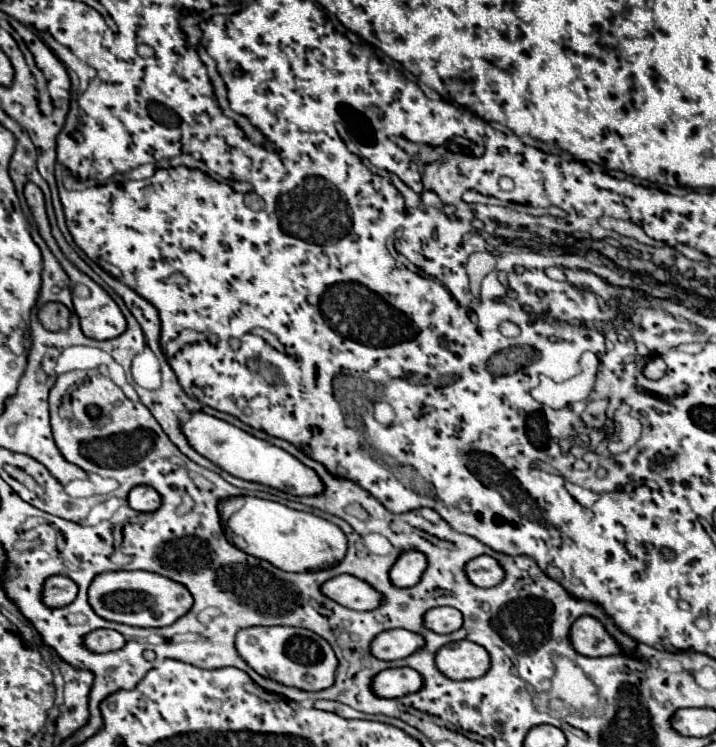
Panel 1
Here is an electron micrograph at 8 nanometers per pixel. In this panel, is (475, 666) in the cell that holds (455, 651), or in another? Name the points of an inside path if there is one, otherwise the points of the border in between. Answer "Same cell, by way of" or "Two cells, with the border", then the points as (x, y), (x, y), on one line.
Same cell, by way of (468, 655)

